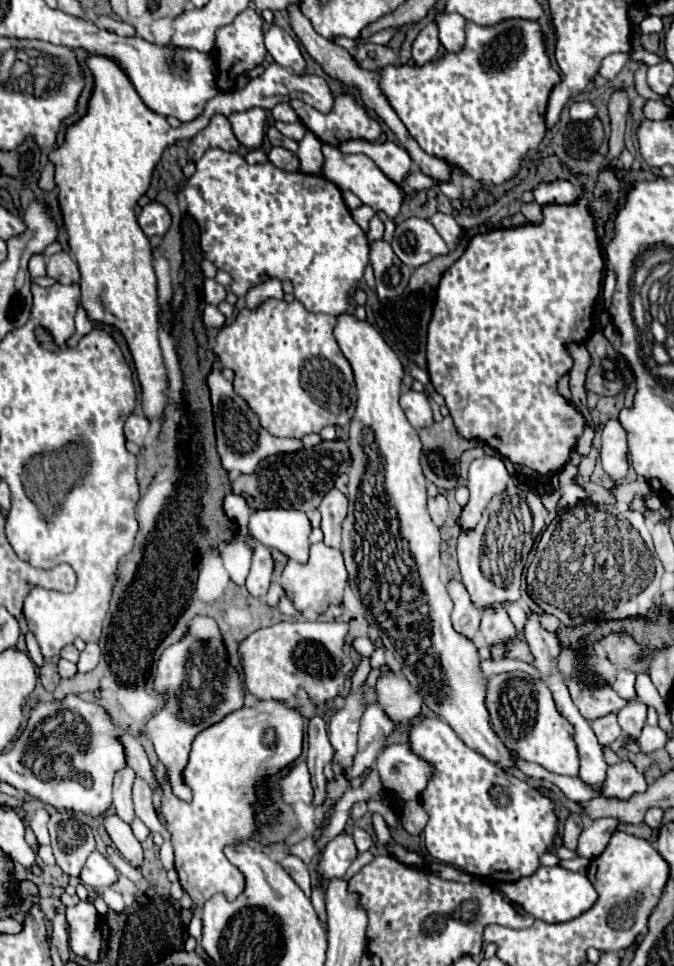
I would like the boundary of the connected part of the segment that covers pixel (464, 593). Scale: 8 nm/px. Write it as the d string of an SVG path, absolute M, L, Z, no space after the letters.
M450 580L448 582L448 594L454 602L454 612L452 612L452 624L458 632L466 634L468 638L472 638L478 630L480 624L480 610L472 604L468 590L464 588L464 584L460 580Z

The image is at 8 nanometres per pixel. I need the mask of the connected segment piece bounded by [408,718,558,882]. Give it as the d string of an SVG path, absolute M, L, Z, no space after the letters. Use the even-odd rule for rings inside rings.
M422 718L418 724L414 724L408 730L408 744L418 758L434 768L428 786L420 794L420 804L430 816L424 830L428 854L468 874L490 878L494 882L516 882L534 874L540 866L538 858L550 848L558 832L558 818L554 814L552 800L542 796L538 790L530 788L516 776L490 764L478 752L466 748L466 744L462 744L462 740L454 736L454 730L442 718Z

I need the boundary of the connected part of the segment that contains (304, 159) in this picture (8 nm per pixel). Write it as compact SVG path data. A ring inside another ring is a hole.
M312 132L304 134L304 138L300 142L300 148L298 148L298 158L300 158L300 164L302 164L302 172L320 174L318 172L318 164L322 164L320 146L322 146L322 142Z

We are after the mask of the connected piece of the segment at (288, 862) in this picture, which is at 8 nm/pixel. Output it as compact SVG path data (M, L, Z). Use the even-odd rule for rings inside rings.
M288 854L288 856L282 860L282 868L284 868L284 870L290 874L290 878L302 888L302 892L304 892L306 896L310 896L312 884L310 884L310 874L308 874L306 864L304 864L300 858Z

